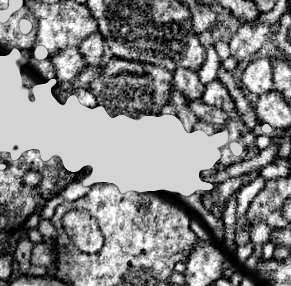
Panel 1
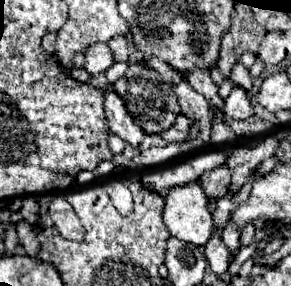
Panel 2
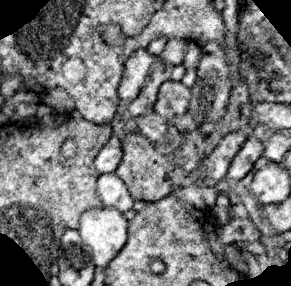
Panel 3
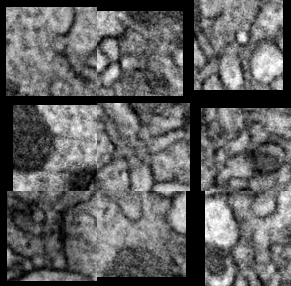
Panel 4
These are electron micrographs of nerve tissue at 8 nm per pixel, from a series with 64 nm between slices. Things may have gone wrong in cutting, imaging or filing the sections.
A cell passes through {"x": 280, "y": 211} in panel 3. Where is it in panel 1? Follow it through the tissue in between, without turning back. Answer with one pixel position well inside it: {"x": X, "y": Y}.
{"x": 270, "y": 111}

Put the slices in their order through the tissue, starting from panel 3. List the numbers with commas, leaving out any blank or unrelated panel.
3, 4, 2, 1

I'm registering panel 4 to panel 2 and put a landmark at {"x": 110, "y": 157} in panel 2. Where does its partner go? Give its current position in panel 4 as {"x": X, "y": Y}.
{"x": 111, "y": 149}

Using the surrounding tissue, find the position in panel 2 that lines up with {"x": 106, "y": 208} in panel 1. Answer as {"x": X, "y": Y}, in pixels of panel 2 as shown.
{"x": 87, "y": 201}

